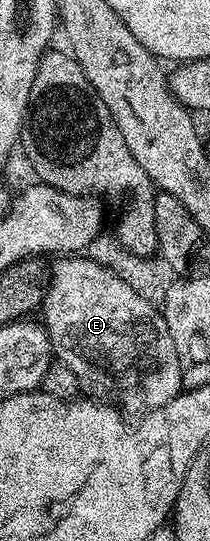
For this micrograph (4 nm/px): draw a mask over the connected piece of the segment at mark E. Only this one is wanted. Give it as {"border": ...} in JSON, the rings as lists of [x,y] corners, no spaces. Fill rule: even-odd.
{"border":[[[62,256],[55,262],[58,263],[50,270],[50,284],[42,300],[40,318],[50,337],[53,357],[61,365],[72,368],[81,389],[85,393],[87,390],[91,399],[109,404],[127,415],[145,415],[182,393],[176,344],[172,344],[168,324],[162,319],[159,307],[134,291],[120,275],[89,256]]]}

